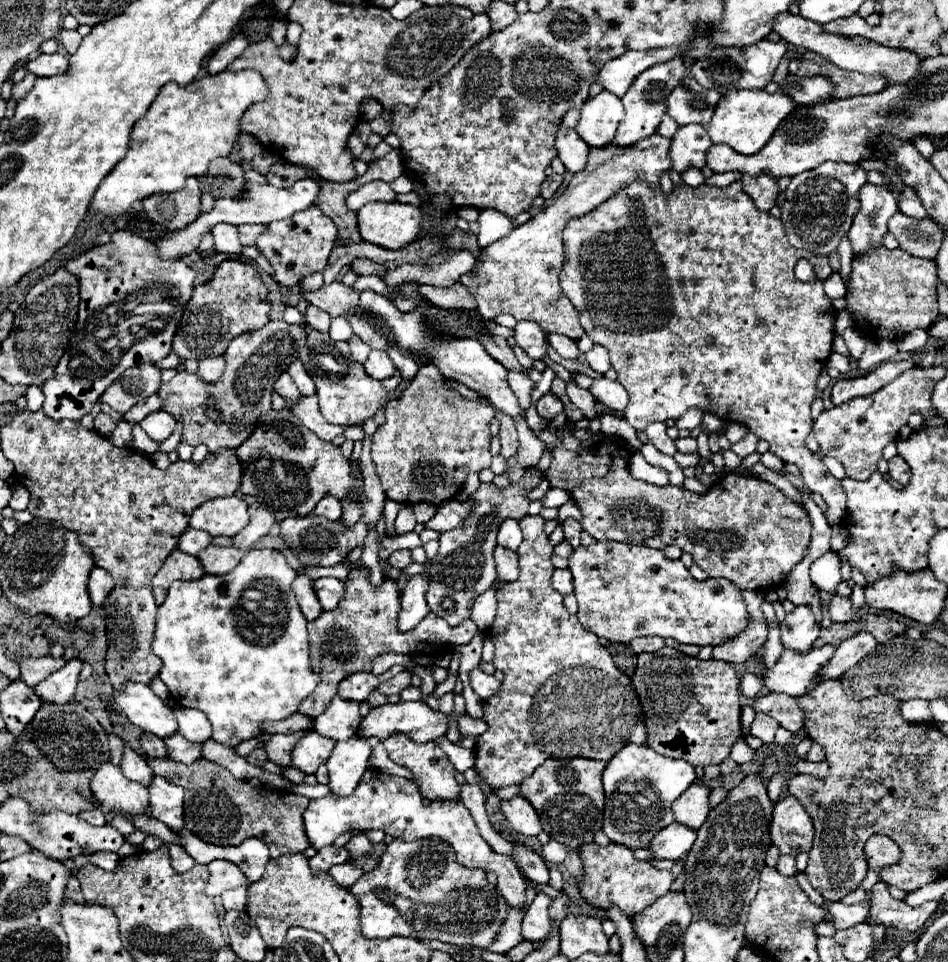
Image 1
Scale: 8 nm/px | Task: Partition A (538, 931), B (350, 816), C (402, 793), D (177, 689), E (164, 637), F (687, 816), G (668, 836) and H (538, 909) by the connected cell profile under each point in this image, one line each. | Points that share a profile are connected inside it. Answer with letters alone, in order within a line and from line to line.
A H
B C
D E
F
G

